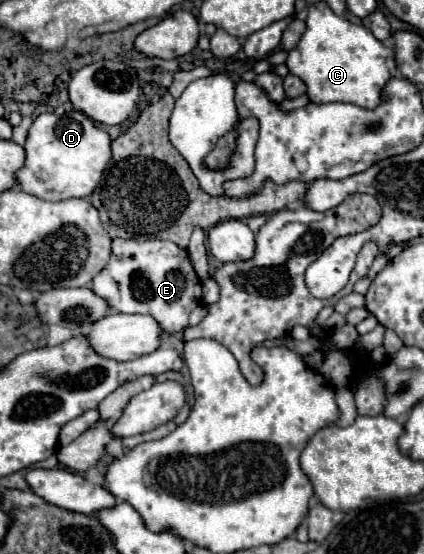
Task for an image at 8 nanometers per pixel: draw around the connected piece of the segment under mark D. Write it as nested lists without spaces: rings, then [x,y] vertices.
[[[72,110],[72,116],[56,116],[54,112],[40,114],[28,130],[24,150],[26,162],[16,172],[18,186],[32,196],[52,202],[90,196],[112,156],[110,136],[78,110]]]

